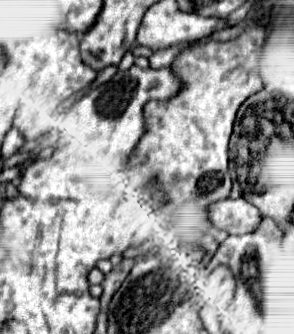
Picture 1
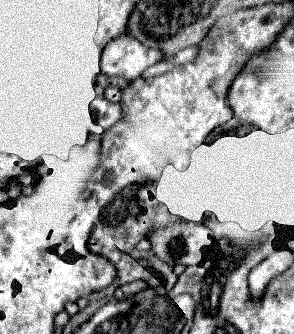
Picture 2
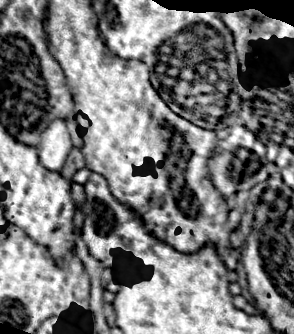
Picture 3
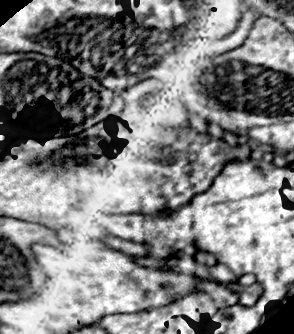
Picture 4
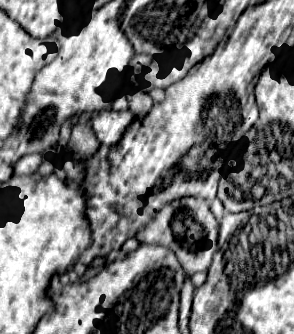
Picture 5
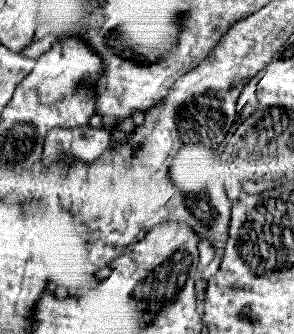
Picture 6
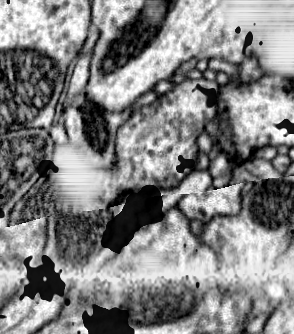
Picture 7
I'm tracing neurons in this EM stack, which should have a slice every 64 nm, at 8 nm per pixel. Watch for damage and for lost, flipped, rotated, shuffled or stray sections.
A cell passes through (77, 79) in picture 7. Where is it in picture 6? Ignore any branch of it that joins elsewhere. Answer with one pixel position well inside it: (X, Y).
(206, 252)

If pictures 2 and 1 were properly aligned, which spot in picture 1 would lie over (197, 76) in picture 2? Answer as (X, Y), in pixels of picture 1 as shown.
(233, 47)

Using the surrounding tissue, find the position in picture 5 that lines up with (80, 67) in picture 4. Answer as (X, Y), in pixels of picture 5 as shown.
(271, 209)

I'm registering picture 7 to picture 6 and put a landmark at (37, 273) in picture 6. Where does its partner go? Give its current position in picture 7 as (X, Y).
(234, 83)

